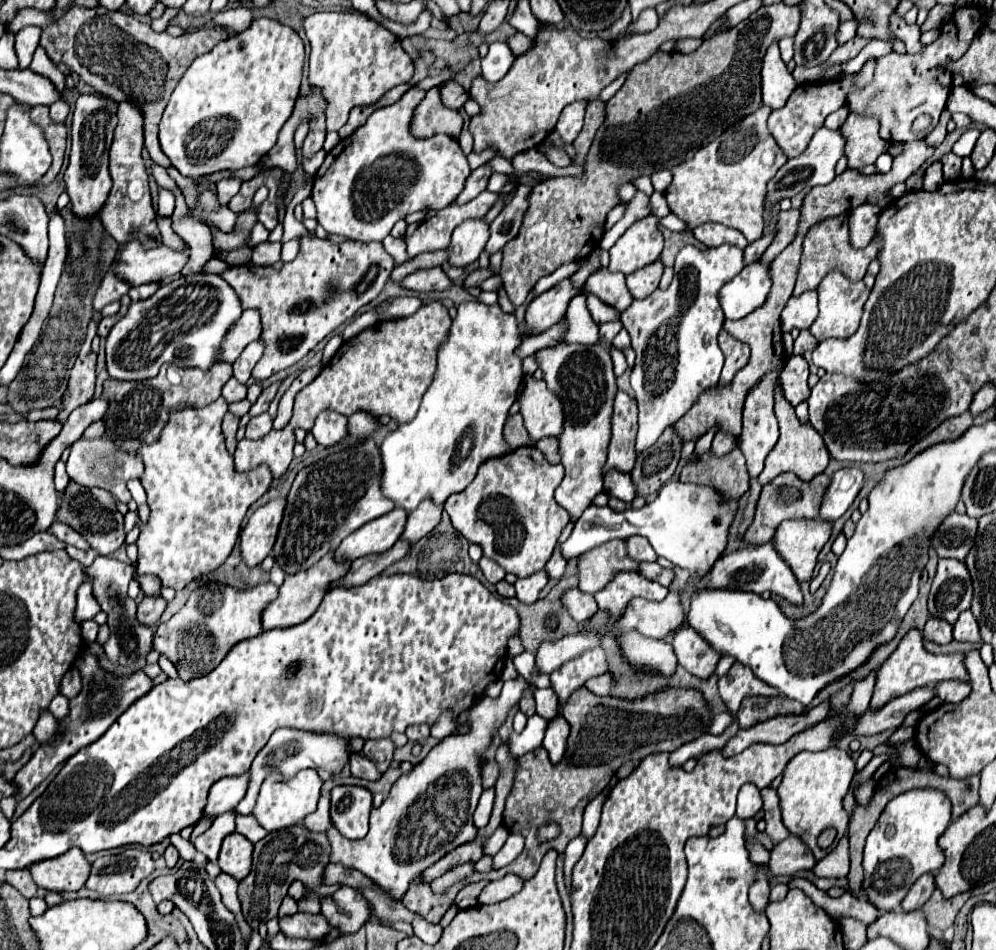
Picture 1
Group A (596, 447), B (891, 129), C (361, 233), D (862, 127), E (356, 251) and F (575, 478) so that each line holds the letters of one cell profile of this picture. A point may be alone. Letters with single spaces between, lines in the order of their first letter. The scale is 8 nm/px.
A F
B
C
D
E

